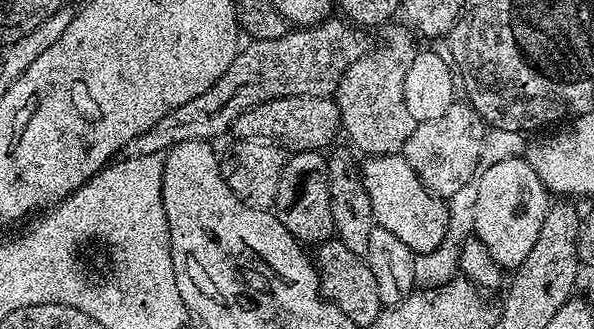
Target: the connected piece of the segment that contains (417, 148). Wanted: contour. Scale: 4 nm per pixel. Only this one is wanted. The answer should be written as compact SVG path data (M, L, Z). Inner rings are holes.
M468 102L451 104L438 120L415 123L404 145L404 155L412 170L422 179L423 186L441 198L448 198L468 181L475 179L488 125Z

